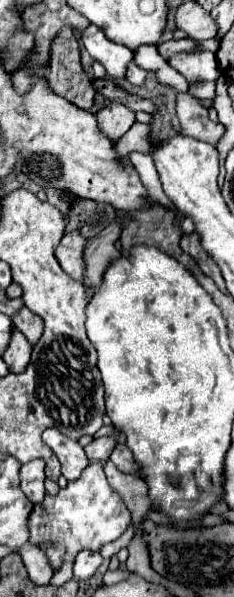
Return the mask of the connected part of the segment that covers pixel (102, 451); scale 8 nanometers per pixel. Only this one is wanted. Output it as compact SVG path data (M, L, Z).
M113 437L93 439L93 441L85 447L85 453L87 453L89 461L107 461L109 455L111 455L111 451L113 451L113 443L115 443Z

